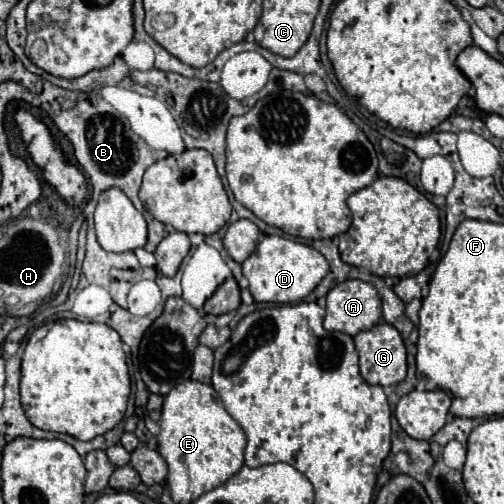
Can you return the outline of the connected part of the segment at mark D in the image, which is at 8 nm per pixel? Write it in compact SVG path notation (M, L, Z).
M266 235L256 251L242 263L242 273L250 283L250 293L258 303L296 303L304 299L328 273L328 261L324 255L304 243Z

